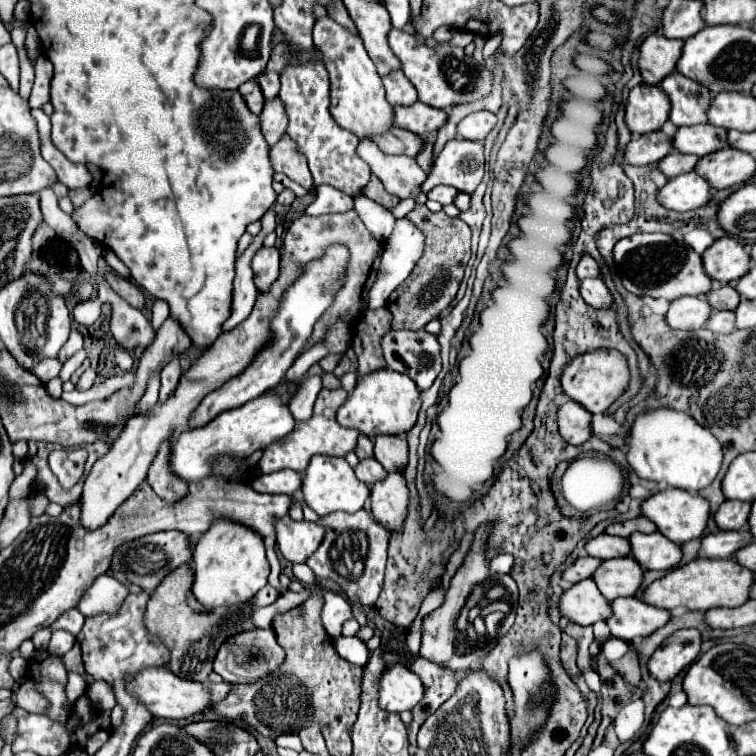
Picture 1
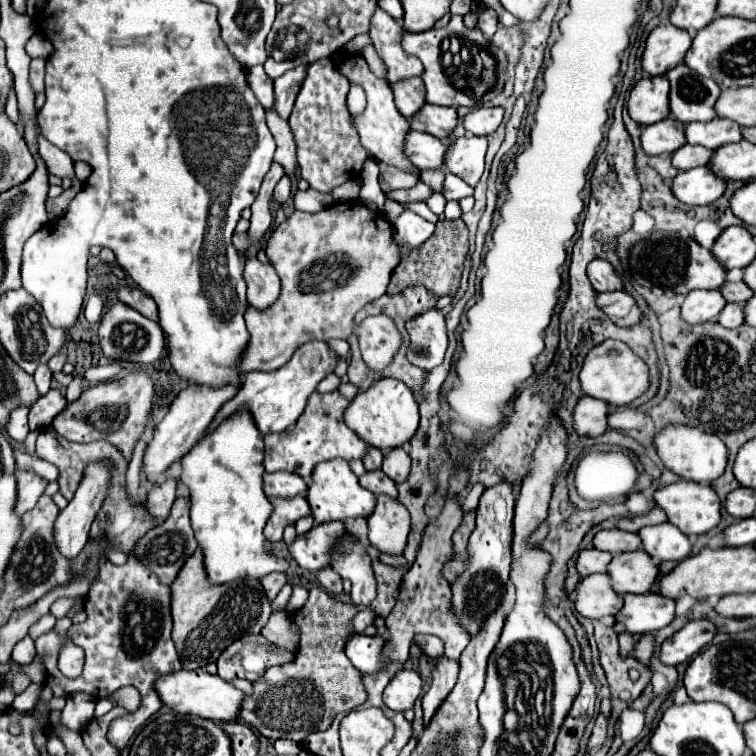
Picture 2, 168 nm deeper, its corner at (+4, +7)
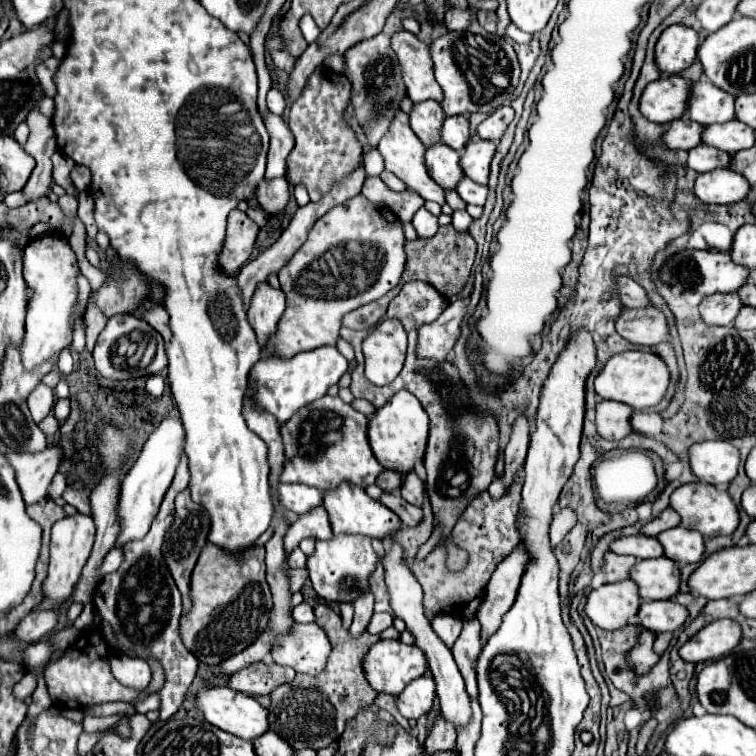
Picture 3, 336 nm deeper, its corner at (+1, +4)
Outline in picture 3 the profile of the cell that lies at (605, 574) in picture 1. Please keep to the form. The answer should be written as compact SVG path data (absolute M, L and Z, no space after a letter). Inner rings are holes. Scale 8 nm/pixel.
M668 557L642 559L630 569L630 579L638 585L642 601L668 599L680 587L680 569Z

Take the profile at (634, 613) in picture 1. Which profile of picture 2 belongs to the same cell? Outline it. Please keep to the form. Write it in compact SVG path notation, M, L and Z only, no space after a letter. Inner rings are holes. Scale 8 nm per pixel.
M657 592L625 594L623 610L615 616L631 634L653 634L675 618L675 600Z

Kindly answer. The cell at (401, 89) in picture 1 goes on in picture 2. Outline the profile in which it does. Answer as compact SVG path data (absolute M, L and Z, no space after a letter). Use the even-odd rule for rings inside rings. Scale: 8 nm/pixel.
M409 78L397 84L391 84L393 94L395 94L395 104L397 110L411 120L415 112L419 112L425 106L425 84L421 78Z

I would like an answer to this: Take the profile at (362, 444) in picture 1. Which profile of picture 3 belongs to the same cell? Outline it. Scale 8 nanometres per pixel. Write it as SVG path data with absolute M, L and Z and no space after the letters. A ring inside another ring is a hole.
M382 471L382 475L378 475L376 479L376 485L382 489L382 491L396 491L400 487L400 481L402 481L402 475L398 475L398 471Z

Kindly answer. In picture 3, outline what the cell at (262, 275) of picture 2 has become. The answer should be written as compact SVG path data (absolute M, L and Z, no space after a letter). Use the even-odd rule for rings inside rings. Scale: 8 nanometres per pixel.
M262 283L258 291L254 291L254 299L250 301L248 321L256 331L260 345L266 345L266 339L276 331L276 323L284 313L284 293L282 289L274 289L270 283Z

